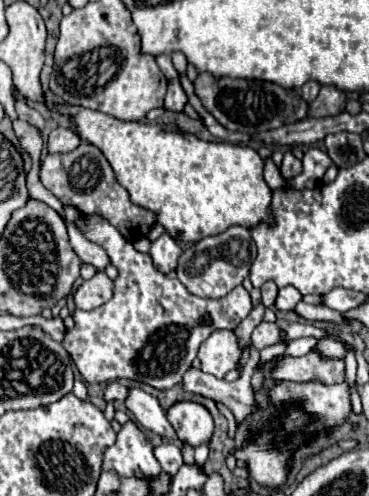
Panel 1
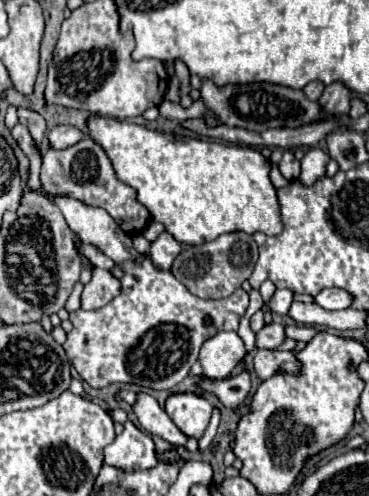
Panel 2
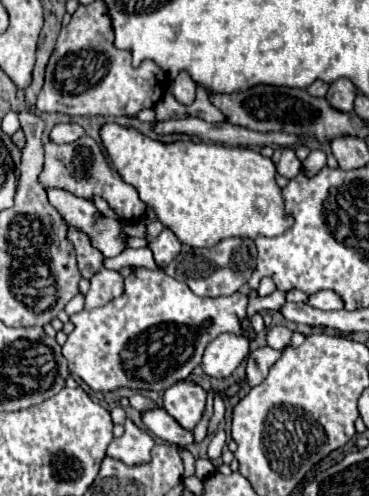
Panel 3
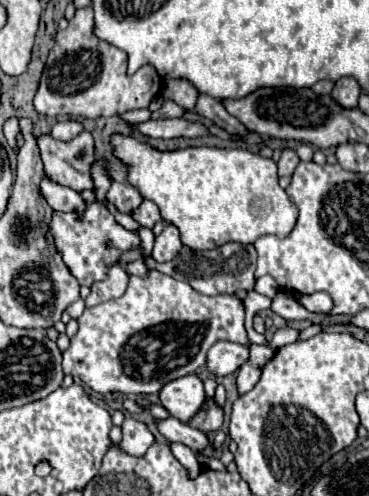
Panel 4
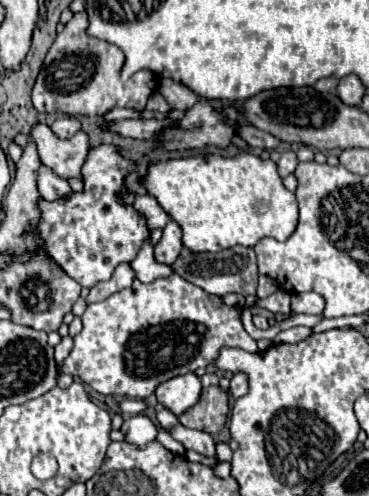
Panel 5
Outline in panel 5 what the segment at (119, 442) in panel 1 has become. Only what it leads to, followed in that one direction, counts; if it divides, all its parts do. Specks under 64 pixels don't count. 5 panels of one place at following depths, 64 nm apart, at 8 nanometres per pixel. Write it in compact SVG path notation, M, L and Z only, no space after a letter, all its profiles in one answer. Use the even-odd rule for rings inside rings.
M144 414L126 418L120 430L124 434L124 440L128 444L138 446L138 448L146 448L150 442L156 440L156 434L158 434L152 420L148 416L144 416Z

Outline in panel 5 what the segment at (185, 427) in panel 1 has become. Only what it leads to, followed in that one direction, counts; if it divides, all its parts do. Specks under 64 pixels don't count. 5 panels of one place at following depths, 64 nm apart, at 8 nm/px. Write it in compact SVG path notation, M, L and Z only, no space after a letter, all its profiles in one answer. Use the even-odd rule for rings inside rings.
M190 372L184 376L176 376L156 388L156 398L162 406L166 406L172 414L182 416L194 404L198 404L202 392L200 378Z

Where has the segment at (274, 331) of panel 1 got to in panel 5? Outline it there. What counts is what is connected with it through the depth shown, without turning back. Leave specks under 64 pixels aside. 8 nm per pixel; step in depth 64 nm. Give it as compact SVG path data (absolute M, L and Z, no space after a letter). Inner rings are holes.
M294 326L288 330L282 330L276 334L274 344L284 344L284 342L302 342L306 336L310 336L310 328L306 326Z

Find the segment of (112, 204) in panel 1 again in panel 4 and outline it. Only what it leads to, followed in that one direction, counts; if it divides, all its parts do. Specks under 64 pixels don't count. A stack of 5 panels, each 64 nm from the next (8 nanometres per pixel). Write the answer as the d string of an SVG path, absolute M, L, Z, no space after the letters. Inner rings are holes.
M84 130L72 142L58 142L50 134L46 134L38 138L38 144L46 178L76 192L94 188L90 168L96 162L96 154L94 138L90 132ZM112 182L110 190L106 192L106 198L108 202L112 202L122 214L132 214L140 202L142 202L142 196L140 192L130 186L130 184L120 184L120 182Z

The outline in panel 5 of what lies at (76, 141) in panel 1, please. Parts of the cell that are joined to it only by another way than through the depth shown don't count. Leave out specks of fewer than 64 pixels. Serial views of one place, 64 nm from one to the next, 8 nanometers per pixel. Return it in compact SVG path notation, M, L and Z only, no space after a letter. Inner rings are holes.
M66 116L66 118L56 120L50 128L58 138L72 138L80 130L80 122L76 118L72 118L72 116Z

